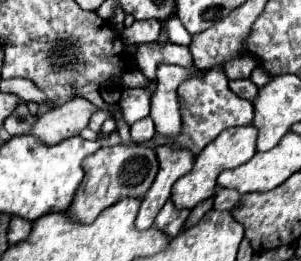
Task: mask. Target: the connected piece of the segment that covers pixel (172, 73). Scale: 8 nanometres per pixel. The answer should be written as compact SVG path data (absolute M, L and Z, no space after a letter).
M159 64L157 68L157 90L151 98L151 118L159 134L175 138L181 130L181 114L177 104L177 86L193 76L199 76L199 70L187 70L181 66Z

